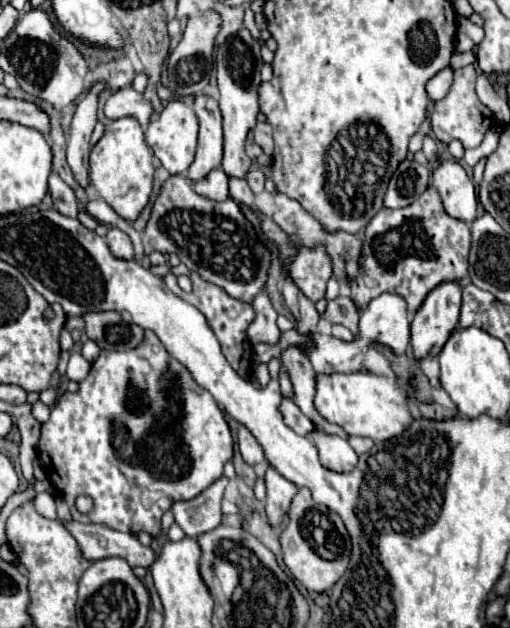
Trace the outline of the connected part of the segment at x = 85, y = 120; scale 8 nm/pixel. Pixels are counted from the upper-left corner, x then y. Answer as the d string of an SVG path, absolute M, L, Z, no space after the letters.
M99 82L77 104L77 110L75 110L75 116L71 122L71 130L69 130L69 138L67 138L67 164L73 172L73 178L77 180L77 184L81 188L89 186L89 178L87 178L89 152L91 152L89 138L97 124L97 100L99 100L99 94L105 90L107 90L107 86L103 82Z

